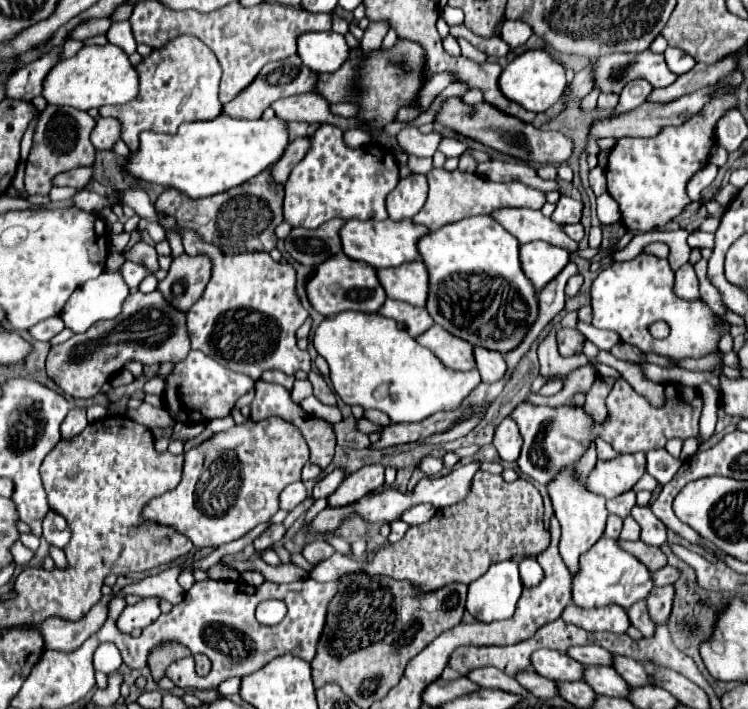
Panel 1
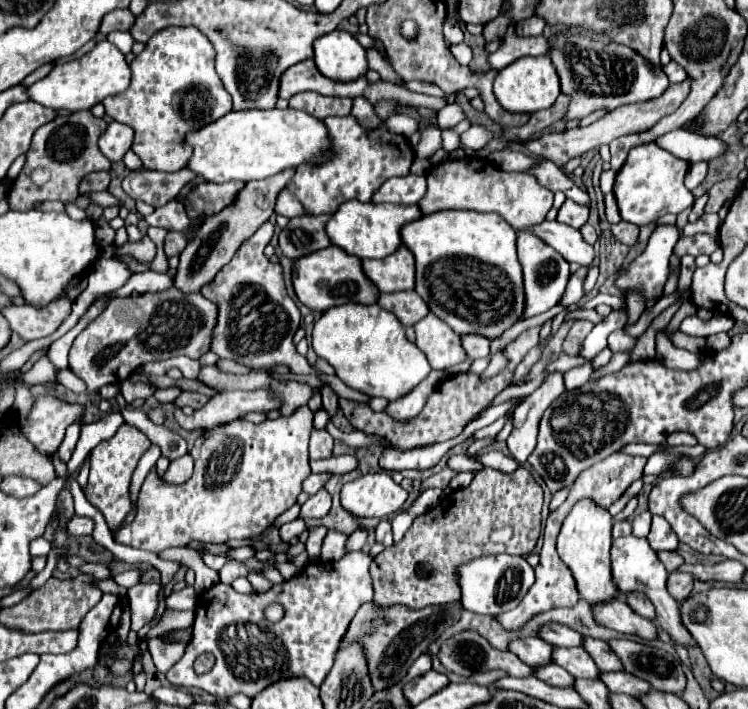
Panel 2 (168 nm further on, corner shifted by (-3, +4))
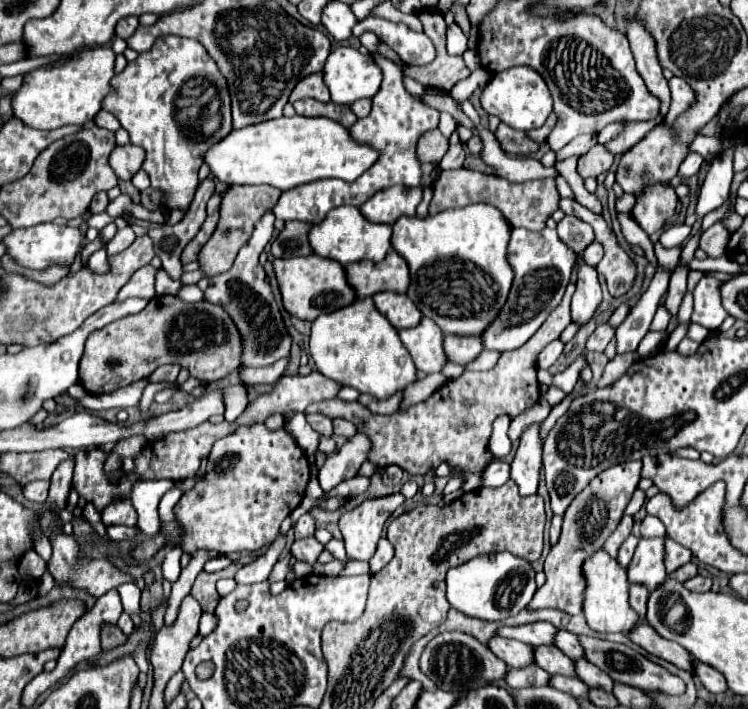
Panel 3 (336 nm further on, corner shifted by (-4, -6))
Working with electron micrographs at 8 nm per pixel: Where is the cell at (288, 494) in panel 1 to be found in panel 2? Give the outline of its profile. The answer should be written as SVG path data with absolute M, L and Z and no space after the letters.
M313 474L313 476L307 476L307 478L303 480L303 486L301 486L303 492L309 494L309 496L317 494L319 488L323 488L323 484L327 482L329 476L331 476L331 474Z

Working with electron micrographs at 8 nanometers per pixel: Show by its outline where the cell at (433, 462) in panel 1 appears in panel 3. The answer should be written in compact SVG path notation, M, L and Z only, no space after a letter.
M494 460L484 472L484 486L502 486L510 480L510 464L502 460Z

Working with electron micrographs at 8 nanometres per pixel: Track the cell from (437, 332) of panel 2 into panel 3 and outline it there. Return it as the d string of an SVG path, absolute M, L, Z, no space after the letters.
M422 318L418 326L400 330L398 334L420 372L434 374L442 370L446 362L446 354L442 348L444 332L430 318Z

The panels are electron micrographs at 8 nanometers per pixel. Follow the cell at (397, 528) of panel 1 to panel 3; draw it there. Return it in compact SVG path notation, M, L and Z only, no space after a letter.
M382 538L378 544L378 550L374 554L374 558L370 560L370 576L374 576L378 570L382 570L394 556L394 546L388 542L388 538Z

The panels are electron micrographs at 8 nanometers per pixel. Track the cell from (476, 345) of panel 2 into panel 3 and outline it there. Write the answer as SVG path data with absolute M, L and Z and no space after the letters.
M444 334L444 352L446 356L456 364L470 364L482 350L482 340L478 336L470 338L458 338L452 334Z

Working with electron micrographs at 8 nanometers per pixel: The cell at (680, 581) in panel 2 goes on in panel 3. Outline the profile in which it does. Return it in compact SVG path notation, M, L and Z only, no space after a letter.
M694 576L690 580L684 582L684 586L692 592L706 592L712 588L712 578L704 578L704 576Z

